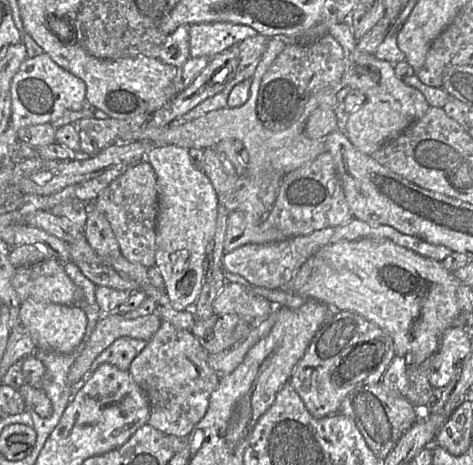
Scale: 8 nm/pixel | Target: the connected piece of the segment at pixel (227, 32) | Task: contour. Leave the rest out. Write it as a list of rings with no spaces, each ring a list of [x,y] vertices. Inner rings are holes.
[[[213,22],[190,25],[190,56],[214,57],[241,41],[259,35],[246,25]]]

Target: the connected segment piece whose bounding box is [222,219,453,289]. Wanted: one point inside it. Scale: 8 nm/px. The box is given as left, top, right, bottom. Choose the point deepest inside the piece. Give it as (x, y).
(272, 265)

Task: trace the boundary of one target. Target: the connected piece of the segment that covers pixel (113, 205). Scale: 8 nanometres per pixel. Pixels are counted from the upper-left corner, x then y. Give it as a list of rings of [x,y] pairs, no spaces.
[[[144,160],[131,166],[88,204],[107,218],[118,241],[119,250],[126,259],[144,266],[154,266],[158,188],[156,173],[149,162]]]

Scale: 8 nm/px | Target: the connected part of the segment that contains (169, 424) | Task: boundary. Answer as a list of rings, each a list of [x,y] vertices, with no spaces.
[[[163,320],[157,332],[147,341],[143,350],[133,359],[129,368],[134,381],[147,395],[150,413],[147,425],[165,435],[187,437],[205,415],[209,399],[220,382],[219,376],[208,363],[208,353],[190,332]]]

